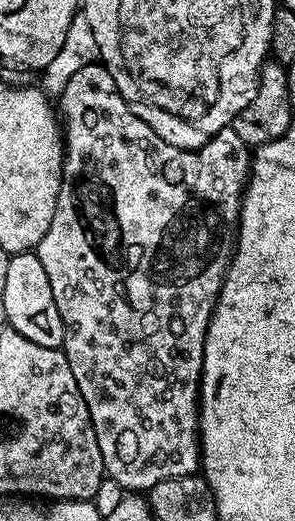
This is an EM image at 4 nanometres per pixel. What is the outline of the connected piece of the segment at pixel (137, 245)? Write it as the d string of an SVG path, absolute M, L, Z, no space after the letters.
M95 64L88 68L80 68L72 80L64 88L60 95L62 110L60 106L60 121L64 127L64 157L62 159L62 183L60 184L60 196L56 200L56 216L52 216L52 225L49 226L48 232L44 232L44 240L40 240L37 248L38 259L40 264L44 264L44 272L48 272L48 284L52 284L52 300L56 300L56 308L62 317L62 323L66 329L66 340L64 343L64 353L68 364L72 368L72 376L76 376L76 384L80 388L80 396L84 396L84 404L88 404L88 412L92 420L92 428L96 432L96 440L100 444L100 456L102 457L102 469L105 477L111 478L116 484L122 486L126 492L149 492L160 480L172 480L176 476L188 476L197 474L200 470L202 461L202 447L198 441L198 384L202 380L202 361L204 360L204 340L208 332L210 317L214 311L214 306L218 302L218 294L222 290L222 279L226 277L226 270L230 266L230 260L234 257L234 247L238 236L238 217L242 215L242 195L245 191L247 181L250 176L250 164L252 161L252 150L236 136L233 128L221 130L208 144L204 144L199 150L181 150L156 136L152 128L140 116L136 116L130 111L130 105L120 96L116 88L116 80L106 71L106 67L101 64Z

